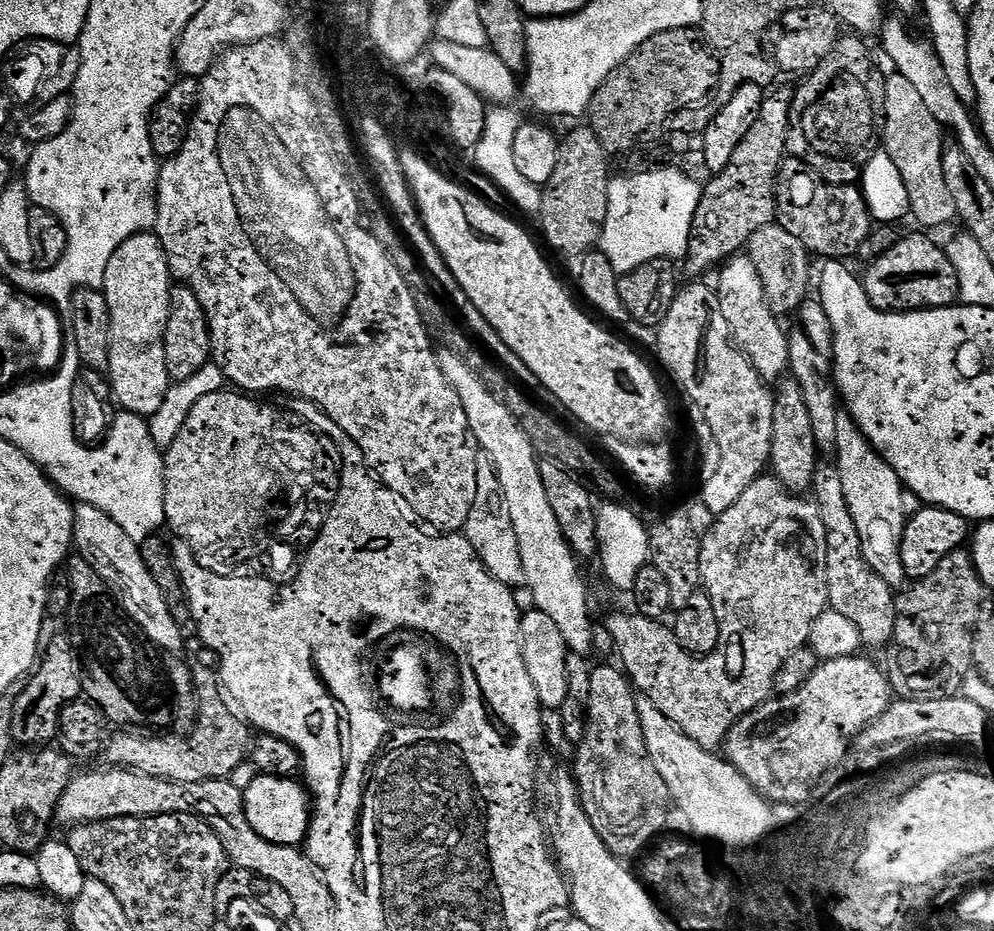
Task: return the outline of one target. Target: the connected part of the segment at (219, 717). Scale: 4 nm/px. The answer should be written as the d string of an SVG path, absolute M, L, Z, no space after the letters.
M197 663L194 668L194 682L200 691L200 716L196 719L196 728L190 735L117 731L108 742L107 763L118 768L131 768L133 772L141 772L147 776L173 780L175 784L227 780L233 775L231 772L238 771L240 763L243 760L245 763L250 756L249 725L235 711L232 713L228 709L229 701L222 695L218 687L217 673L213 669L211 672L206 665Z

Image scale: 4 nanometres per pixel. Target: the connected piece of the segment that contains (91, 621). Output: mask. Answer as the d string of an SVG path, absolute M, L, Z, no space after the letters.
M69 555L67 568L72 601L66 613L66 632L72 637L72 645L79 652L86 673L83 695L98 705L113 725L139 726L144 730L171 729L174 697L156 645L124 612L107 582L84 556Z

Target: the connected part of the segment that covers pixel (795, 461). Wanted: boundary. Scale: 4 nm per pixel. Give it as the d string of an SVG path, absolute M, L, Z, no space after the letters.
M784 378L774 388L774 438L772 439L771 471L776 479L787 486L793 494L804 494L812 487L816 473L818 451L814 440L813 425L810 423L809 408L802 388L793 378Z

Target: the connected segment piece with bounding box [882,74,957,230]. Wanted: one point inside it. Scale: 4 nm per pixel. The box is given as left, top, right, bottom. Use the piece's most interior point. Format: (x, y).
(911, 135)

